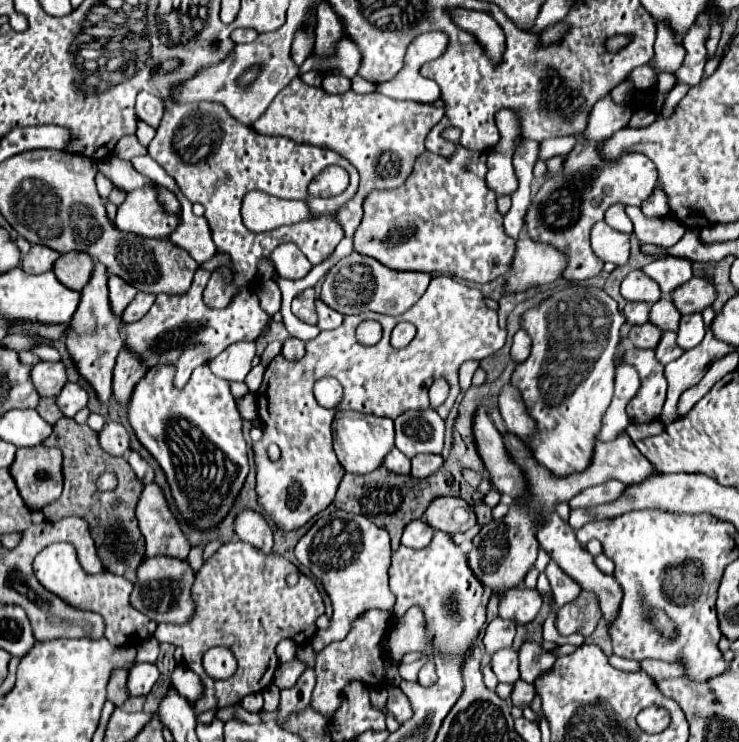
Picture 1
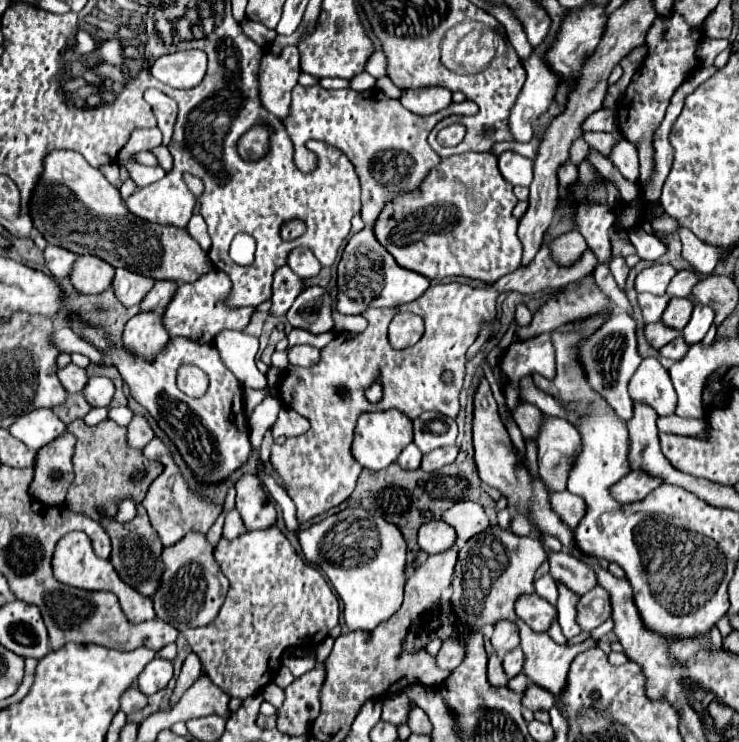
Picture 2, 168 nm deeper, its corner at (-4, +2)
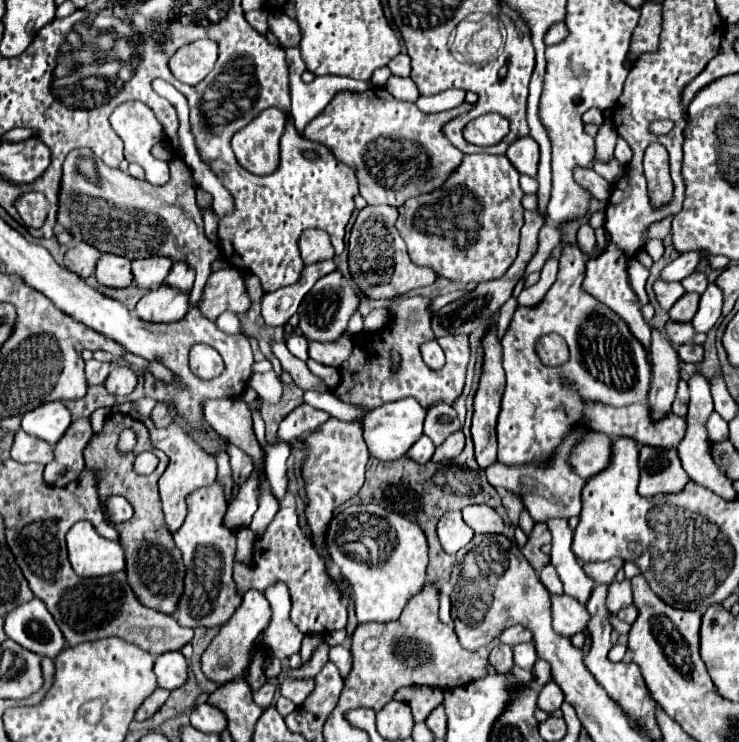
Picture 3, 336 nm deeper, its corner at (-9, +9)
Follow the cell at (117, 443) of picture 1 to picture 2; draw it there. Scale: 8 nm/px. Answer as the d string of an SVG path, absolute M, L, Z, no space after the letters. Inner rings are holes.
M134 415L132 423L128 425L128 443L130 443L130 447L142 449L142 447L146 447L146 443L150 443L152 439L154 439L154 431L152 431L150 423L146 421L146 417Z

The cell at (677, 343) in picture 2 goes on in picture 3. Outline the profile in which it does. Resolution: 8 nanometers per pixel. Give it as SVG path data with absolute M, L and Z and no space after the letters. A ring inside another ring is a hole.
M681 344L677 352L685 362L699 362L703 358L703 346L697 344Z

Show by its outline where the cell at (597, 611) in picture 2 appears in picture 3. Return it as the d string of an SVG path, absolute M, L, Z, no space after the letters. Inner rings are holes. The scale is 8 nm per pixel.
M629 580L611 582L609 584L609 590L607 590L607 598L605 598L607 610L611 614L617 614L621 608L631 606L631 604L633 604L633 596L631 596L631 584L629 584Z

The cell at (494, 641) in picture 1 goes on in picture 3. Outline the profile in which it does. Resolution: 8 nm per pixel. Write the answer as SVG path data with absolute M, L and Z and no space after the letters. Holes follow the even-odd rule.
M511 626L511 628L503 630L499 640L507 646L515 646L521 642L531 642L531 632L527 632L527 628L523 628L523 626Z

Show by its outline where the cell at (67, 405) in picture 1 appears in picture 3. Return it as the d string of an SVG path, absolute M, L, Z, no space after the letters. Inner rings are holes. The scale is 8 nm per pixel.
M117 366L117 368L113 368L109 372L109 376L107 376L107 380L105 380L103 386L105 386L105 390L109 394L123 398L123 396L127 396L127 394L133 392L135 384L137 384L135 370L127 368L127 366Z

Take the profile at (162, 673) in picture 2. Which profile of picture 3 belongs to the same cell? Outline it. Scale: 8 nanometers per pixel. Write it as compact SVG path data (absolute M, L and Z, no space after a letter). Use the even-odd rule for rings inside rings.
M165 652L157 656L153 672L159 688L175 690L187 680L187 660L181 652Z

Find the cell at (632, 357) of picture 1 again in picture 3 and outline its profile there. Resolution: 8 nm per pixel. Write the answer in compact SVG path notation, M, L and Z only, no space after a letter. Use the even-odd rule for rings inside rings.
M679 380L677 384L677 396L673 402L673 414L675 416L685 416L687 414L687 404L689 404L689 388L685 380Z

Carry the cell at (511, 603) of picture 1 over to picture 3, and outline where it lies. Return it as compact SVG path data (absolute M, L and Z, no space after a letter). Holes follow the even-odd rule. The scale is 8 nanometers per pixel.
M551 594L551 618L553 618L553 630L563 636L573 636L577 632L583 632L587 626L587 608L571 596L557 596Z

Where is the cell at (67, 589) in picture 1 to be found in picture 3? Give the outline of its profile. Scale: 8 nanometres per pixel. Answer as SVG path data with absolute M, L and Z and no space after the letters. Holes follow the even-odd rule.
M77 522L67 532L69 562L77 576L107 576L125 570L123 548L119 542L97 534L91 522Z

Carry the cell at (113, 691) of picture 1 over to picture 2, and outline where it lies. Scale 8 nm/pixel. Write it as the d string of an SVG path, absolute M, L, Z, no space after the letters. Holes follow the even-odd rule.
M132 687L132 689L128 689L124 695L122 695L122 711L126 713L126 715L130 715L130 713L134 713L134 711L138 711L138 709L144 709L146 705L148 705L148 697L140 691L140 689L136 689L136 687Z

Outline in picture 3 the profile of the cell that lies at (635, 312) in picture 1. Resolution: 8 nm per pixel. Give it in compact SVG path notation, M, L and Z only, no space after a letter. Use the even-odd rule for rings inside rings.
M657 280L653 284L653 292L661 304L663 310L669 310L681 296L683 296L683 286L681 282L663 282L663 280Z

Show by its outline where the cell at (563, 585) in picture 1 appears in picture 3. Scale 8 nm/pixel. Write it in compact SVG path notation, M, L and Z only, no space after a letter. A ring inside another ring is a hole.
M613 558L607 562L587 562L587 564L583 564L583 572L595 584L611 584L621 566L623 566L623 560L619 560L619 558Z

